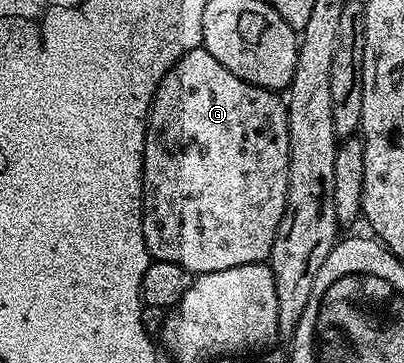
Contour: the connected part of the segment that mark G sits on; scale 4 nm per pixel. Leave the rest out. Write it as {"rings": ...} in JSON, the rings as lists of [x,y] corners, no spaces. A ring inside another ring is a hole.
{"rings":[[[198,46],[193,51],[184,52],[162,77],[156,95],[152,98],[152,108],[148,111],[148,128],[144,142],[144,215],[142,216],[142,237],[152,259],[174,261],[182,269],[191,271],[193,276],[214,273],[222,269],[234,269],[238,265],[263,263],[269,258],[274,245],[274,233],[282,221],[288,196],[288,166],[290,165],[290,141],[288,140],[288,104],[277,92],[242,81],[234,77],[222,61]]]}

